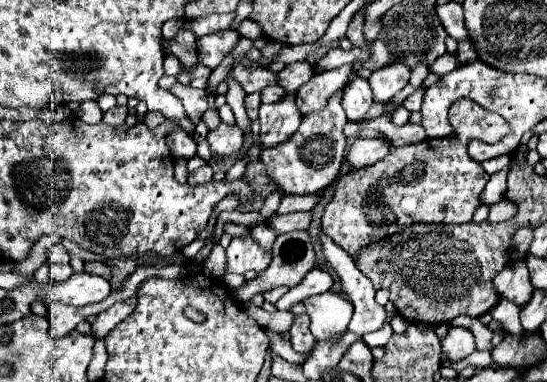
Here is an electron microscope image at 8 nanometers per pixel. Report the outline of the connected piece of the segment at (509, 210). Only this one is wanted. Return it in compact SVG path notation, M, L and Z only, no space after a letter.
M502 199L500 203L492 205L490 215L488 215L488 221L492 221L492 223L508 221L508 219L512 219L516 213L518 213L518 205L512 203L512 201L508 201L508 199Z

